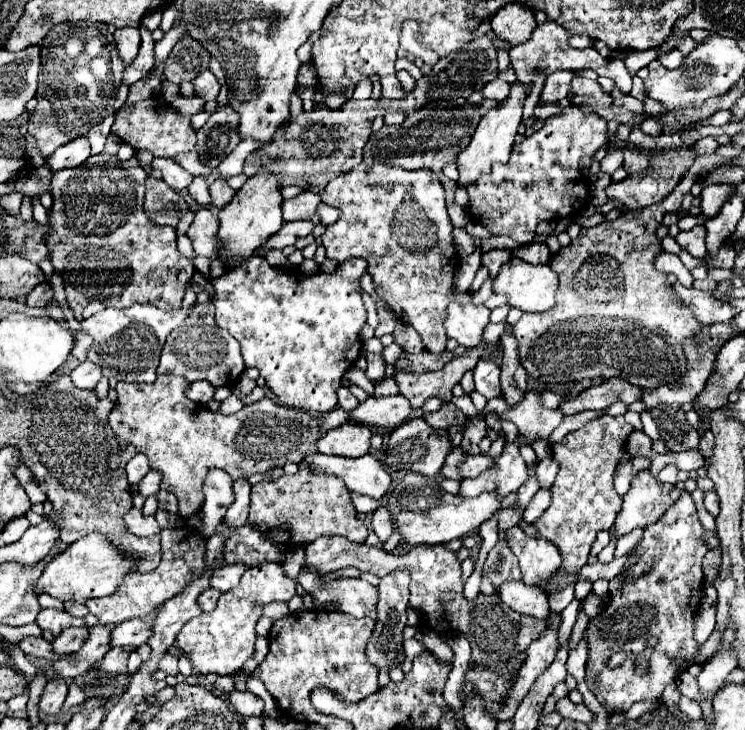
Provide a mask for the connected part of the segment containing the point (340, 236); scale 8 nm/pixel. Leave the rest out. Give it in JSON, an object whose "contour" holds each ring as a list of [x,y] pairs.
{"contour":[[[357,165],[351,173],[347,173],[345,177],[335,177],[333,181],[329,181],[329,185],[319,193],[321,201],[331,205],[331,207],[337,207],[341,209],[341,219],[333,225],[327,227],[325,235],[321,237],[323,239],[323,245],[327,249],[327,259],[333,259],[337,263],[345,263],[349,259],[355,259],[355,257],[361,257],[367,261],[367,271],[369,275],[373,277],[373,285],[375,285],[375,293],[393,309],[393,313],[407,325],[411,325],[419,335],[421,335],[421,341],[425,345],[427,351],[431,353],[443,353],[445,351],[445,343],[447,343],[447,335],[445,335],[445,327],[443,327],[443,321],[445,321],[445,311],[447,311],[447,305],[457,301],[457,303],[467,303],[471,299],[469,293],[457,293],[455,287],[453,287],[453,275],[455,275],[455,267],[457,267],[457,253],[455,253],[455,245],[453,245],[453,225],[451,225],[451,219],[447,215],[447,207],[445,207],[445,191],[443,191],[443,185],[439,181],[439,177],[433,173],[433,171],[427,171],[427,169],[419,169],[419,171],[405,171],[401,167],[389,167],[389,165]]]}

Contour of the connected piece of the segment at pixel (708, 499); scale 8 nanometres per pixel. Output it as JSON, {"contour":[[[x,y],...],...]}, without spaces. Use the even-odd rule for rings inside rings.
{"contour":[[[707,491],[707,493],[705,493],[705,497],[703,497],[703,503],[705,503],[705,509],[707,509],[713,517],[717,517],[717,513],[719,513],[717,493],[715,493],[715,491]]]}

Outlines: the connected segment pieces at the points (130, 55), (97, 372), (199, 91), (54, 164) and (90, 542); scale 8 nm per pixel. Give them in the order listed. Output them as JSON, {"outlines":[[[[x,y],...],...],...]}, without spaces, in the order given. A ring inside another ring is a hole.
{"outlines":[[[[123,27],[123,29],[117,29],[113,33],[113,37],[115,37],[115,45],[117,45],[117,51],[119,51],[123,65],[129,67],[131,61],[137,57],[137,51],[139,51],[139,45],[141,45],[139,29]]],[[[85,361],[85,363],[81,363],[79,367],[75,367],[71,371],[73,383],[77,387],[83,387],[83,389],[95,389],[95,385],[99,383],[101,377],[103,377],[101,369],[95,363],[91,363],[91,361]]],[[[211,71],[199,73],[199,75],[193,79],[193,85],[195,85],[195,87],[193,87],[193,89],[195,89],[195,95],[201,97],[201,99],[205,99],[205,101],[217,99],[219,89],[221,89],[221,85],[217,83],[217,79],[215,79],[215,75],[213,75]]],[[[79,137],[79,139],[73,139],[65,145],[61,145],[49,159],[47,159],[47,165],[51,171],[61,171],[61,169],[71,169],[71,167],[77,167],[81,165],[91,153],[89,153],[89,141],[87,137]]],[[[93,533],[85,535],[73,545],[69,545],[63,553],[55,555],[51,563],[47,565],[45,573],[41,579],[35,583],[35,595],[47,593],[59,601],[75,601],[75,603],[85,603],[87,599],[93,597],[105,597],[117,589],[121,583],[121,577],[131,573],[131,567],[135,565],[135,557],[127,557],[119,549],[115,549],[105,535]]]]}

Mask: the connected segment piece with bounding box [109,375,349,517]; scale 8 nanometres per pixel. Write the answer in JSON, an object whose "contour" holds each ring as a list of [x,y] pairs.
{"contour":[[[159,375],[151,385],[117,383],[119,399],[109,415],[113,431],[123,437],[125,443],[145,453],[151,469],[163,473],[161,489],[177,495],[181,517],[201,509],[201,485],[211,467],[225,469],[233,479],[239,479],[283,467],[287,461],[299,463],[309,453],[317,453],[317,441],[325,437],[329,429],[349,421],[349,411],[341,407],[317,417],[317,413],[301,413],[299,409],[289,409],[267,397],[225,417],[207,407],[201,409],[201,405],[193,405],[193,401],[185,397],[187,385],[183,377],[173,375]]]}

